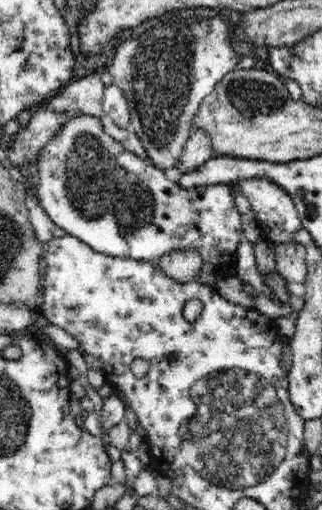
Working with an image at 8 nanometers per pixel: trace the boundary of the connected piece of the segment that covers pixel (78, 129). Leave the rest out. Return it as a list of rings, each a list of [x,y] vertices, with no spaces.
[[[80,113],[69,117],[62,127],[56,131],[52,139],[48,141],[36,158],[35,162],[35,176],[39,176],[37,181],[36,195],[39,197],[39,203],[42,204],[43,210],[51,217],[55,226],[65,230],[67,235],[79,237],[85,244],[88,244],[95,252],[119,257],[120,259],[131,260],[151,260],[159,261],[161,256],[171,255],[177,251],[195,251],[201,255],[201,258],[207,264],[213,264],[217,268],[221,268],[225,264],[225,270],[236,266],[236,250],[237,244],[243,238],[244,229],[242,228],[241,217],[237,210],[234,197],[232,196],[232,189],[226,184],[214,185],[198,185],[191,189],[185,188],[178,182],[173,182],[165,177],[164,171],[155,168],[151,163],[142,157],[131,153],[114,137],[107,135],[106,129],[103,128],[102,120],[92,113]]]

